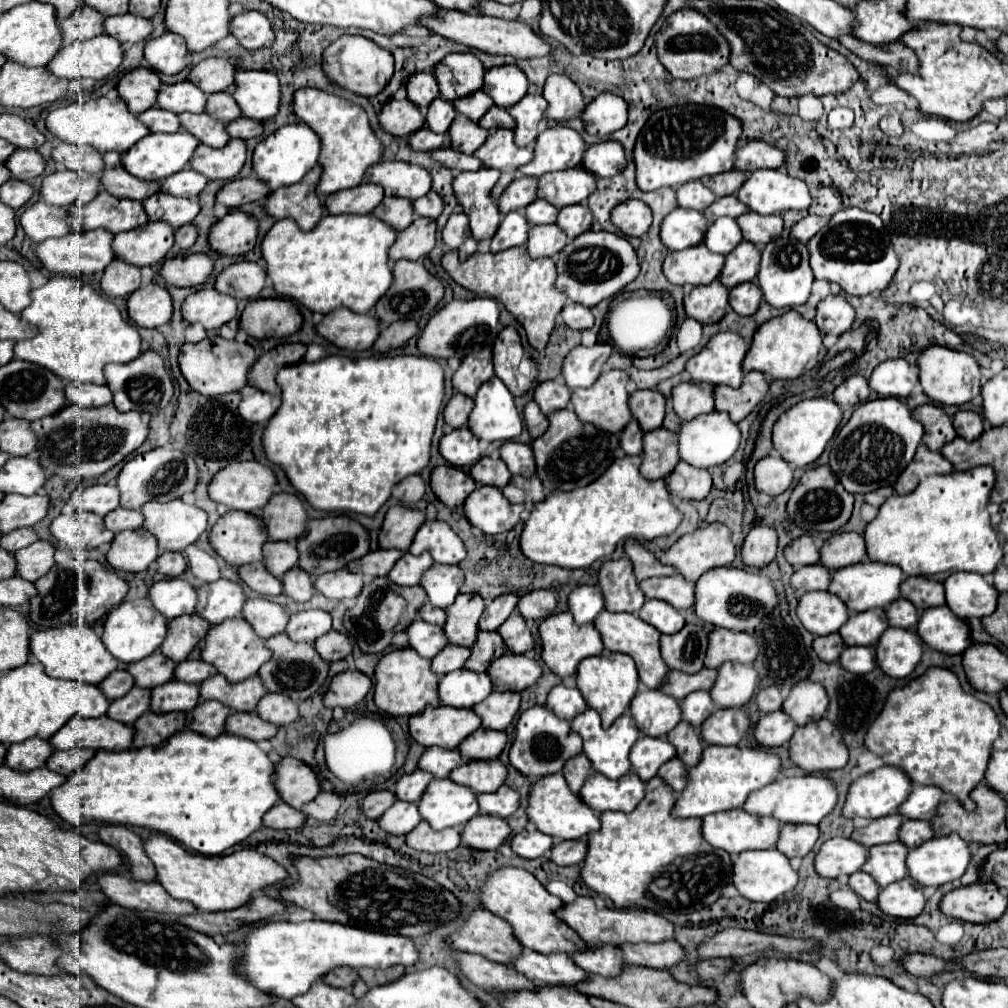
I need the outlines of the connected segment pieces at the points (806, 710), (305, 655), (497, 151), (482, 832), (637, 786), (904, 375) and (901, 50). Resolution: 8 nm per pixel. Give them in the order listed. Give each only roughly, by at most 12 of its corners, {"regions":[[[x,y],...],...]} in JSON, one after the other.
{"regions":[[[798,682],[782,704],[798,726],[828,708],[822,684]],[[278,634],[258,670],[266,692],[310,698],[328,676],[312,644]],[[500,128],[474,152],[486,168],[500,170],[490,192],[498,200],[518,166],[534,158],[518,148],[514,132]],[[478,814],[462,828],[462,846],[496,850],[510,834],[504,818]],[[590,774],[580,798],[596,812],[632,812],[644,782]],[[902,358],[874,368],[868,384],[880,396],[906,398],[918,368]],[[858,38],[840,40],[866,62],[916,72],[918,56],[902,42],[886,48],[866,44]]]}

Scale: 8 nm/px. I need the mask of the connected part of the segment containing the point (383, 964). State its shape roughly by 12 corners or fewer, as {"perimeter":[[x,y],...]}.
{"perimeter":[[336,922],[258,924],[242,972],[294,998],[334,968],[414,966],[412,938]]}

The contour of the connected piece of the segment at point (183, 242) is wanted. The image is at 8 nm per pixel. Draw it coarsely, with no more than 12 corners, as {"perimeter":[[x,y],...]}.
{"perimeter":[[186,224],[174,230],[174,244],[188,250],[196,240],[196,228]]}

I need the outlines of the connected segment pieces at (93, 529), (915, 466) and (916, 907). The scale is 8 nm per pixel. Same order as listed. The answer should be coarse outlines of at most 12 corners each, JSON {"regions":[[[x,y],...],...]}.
{"regions":[[[64,512],[50,532],[60,546],[92,550],[114,532],[90,512]],[[920,444],[898,476],[896,494],[910,494],[924,476],[950,474],[940,452]],[[910,876],[882,888],[888,916],[916,918],[926,898]]]}

